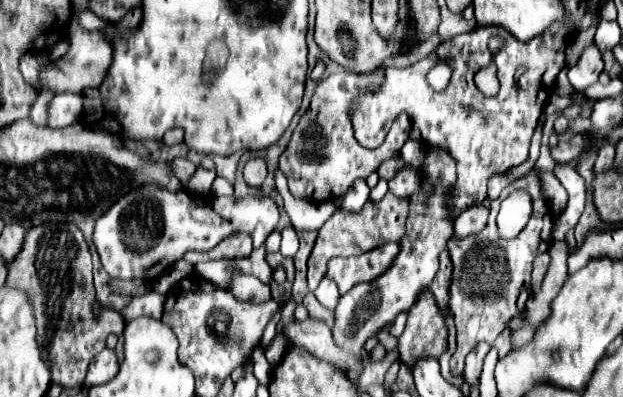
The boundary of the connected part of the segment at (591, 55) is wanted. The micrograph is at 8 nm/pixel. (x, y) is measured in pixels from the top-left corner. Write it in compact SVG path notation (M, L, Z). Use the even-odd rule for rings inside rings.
M592 44L592 46L588 46L588 48L582 52L578 64L568 70L568 78L570 78L570 82L572 82L572 86L574 86L576 90L584 90L584 88L588 88L590 84L598 82L598 76L600 76L600 72L602 72L602 68L604 68L602 54L600 54L600 50Z

